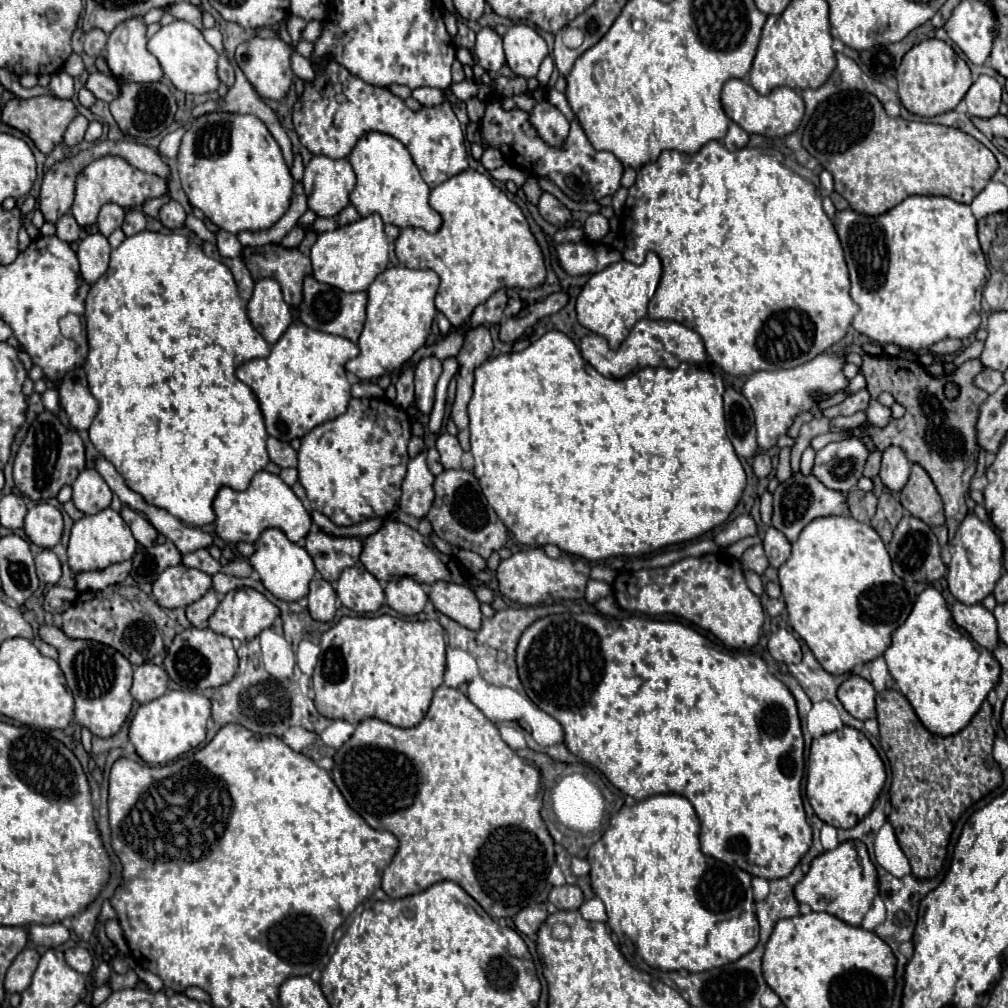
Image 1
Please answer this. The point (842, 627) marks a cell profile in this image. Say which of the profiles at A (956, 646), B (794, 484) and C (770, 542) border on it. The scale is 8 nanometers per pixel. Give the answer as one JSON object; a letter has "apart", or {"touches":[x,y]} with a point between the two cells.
{"A":{"touches":[897,626]},"B":{"touches":[814,519]},"C":{"touches":[787,558]}}

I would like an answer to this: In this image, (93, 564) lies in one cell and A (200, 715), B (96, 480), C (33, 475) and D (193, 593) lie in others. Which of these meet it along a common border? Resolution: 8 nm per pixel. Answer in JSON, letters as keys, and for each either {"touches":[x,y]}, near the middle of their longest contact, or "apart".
{"A":"apart","B":{"touches":[98,511]},"C":"apart","D":"apart"}

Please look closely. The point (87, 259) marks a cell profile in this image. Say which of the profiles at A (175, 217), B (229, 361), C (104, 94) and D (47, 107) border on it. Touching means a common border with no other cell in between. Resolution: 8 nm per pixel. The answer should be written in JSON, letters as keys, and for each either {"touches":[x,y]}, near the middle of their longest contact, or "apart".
{"A":"apart","B":{"touches":[106,269]},"C":"apart","D":"apart"}

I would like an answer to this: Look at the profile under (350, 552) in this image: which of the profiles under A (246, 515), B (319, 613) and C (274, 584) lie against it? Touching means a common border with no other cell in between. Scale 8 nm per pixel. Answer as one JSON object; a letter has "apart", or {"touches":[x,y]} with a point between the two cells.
{"A":{"touches":[306,535]},"B":{"touches":[324,577]},"C":{"touches":[310,556]}}

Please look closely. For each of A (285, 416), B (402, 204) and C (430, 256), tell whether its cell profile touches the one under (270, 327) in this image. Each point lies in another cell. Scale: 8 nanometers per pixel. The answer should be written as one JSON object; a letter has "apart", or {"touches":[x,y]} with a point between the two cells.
{"A":{"touches":[284,331]},"B":"apart","C":"apart"}

